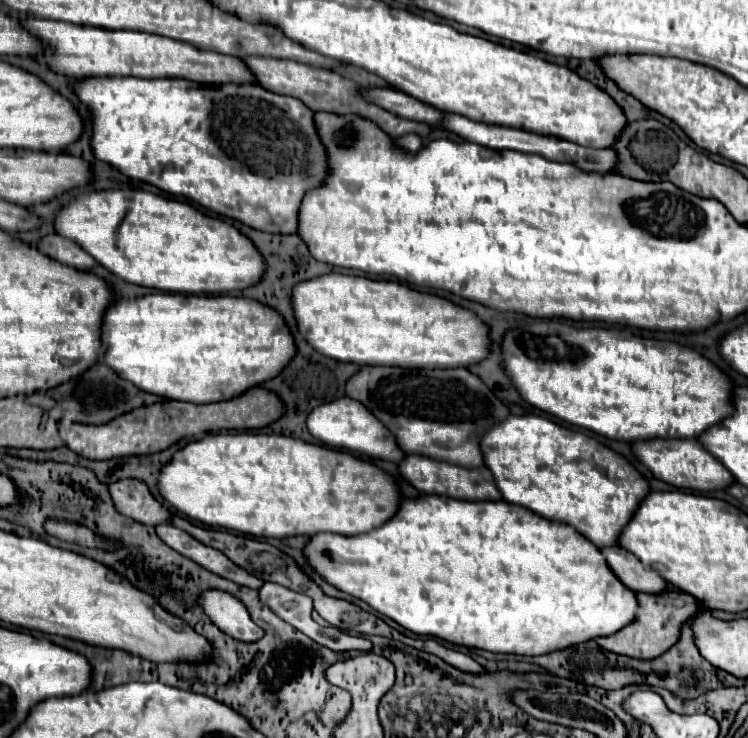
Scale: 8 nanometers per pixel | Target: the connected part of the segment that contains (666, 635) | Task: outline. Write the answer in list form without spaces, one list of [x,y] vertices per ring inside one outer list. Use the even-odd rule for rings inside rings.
[[[671,590],[663,594],[637,594],[639,600],[639,618],[625,626],[623,630],[611,634],[611,640],[597,640],[597,644],[609,652],[615,654],[625,654],[631,658],[641,658],[641,660],[653,660],[655,656],[661,656],[661,652],[667,652],[667,648],[675,646],[679,636],[681,636],[681,626],[691,620],[699,612],[699,602],[691,598],[691,594],[681,592],[681,590]],[[671,596],[685,596],[685,612],[681,612],[679,606],[667,604]]]

